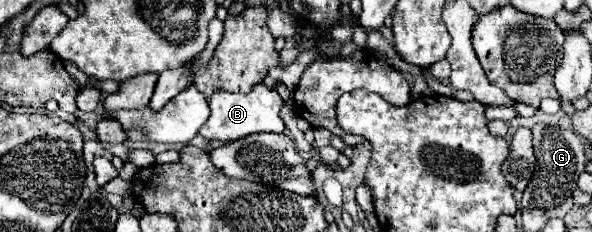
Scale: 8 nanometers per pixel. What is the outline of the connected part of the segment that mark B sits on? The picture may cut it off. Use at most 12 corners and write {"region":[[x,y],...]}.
{"region":[[276,88],[214,92],[200,128],[222,144],[282,132]]}

